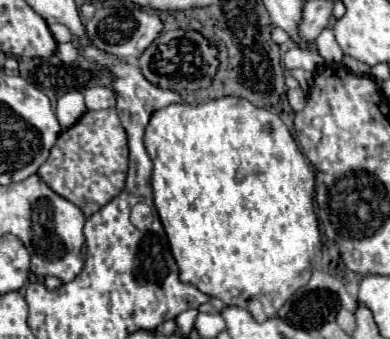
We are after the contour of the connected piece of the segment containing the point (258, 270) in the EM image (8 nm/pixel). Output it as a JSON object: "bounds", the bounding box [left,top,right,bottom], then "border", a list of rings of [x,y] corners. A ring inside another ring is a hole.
{"bounds":[145,96,323,322],"border":[[[227,96],[219,100],[211,100],[205,104],[173,104],[167,106],[165,110],[159,110],[151,116],[149,126],[145,130],[145,148],[149,158],[153,160],[153,176],[151,176],[151,186],[153,186],[153,196],[155,196],[155,208],[159,212],[161,224],[165,228],[171,254],[179,266],[179,280],[193,284],[199,288],[203,294],[211,298],[223,300],[225,306],[237,306],[237,308],[247,308],[257,322],[265,322],[267,318],[273,318],[279,308],[301,288],[309,282],[311,278],[311,268],[321,258],[323,244],[321,234],[319,234],[319,224],[317,216],[313,212],[313,186],[315,186],[315,172],[312,166],[307,164],[307,160],[299,152],[289,128],[281,122],[281,118],[269,110],[257,108],[251,102],[245,102],[243,98]]]}

